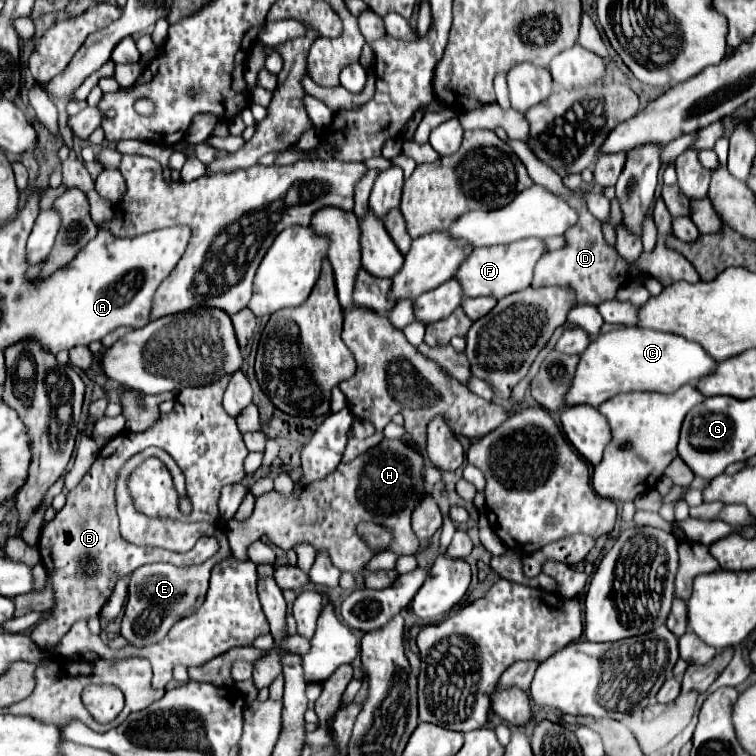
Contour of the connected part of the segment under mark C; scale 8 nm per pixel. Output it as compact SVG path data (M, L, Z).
M617 328L601 334L579 356L573 384L565 394L565 406L599 406L621 392L661 392L673 394L683 384L695 386L699 378L711 374L717 362L697 344L677 334L647 328Z

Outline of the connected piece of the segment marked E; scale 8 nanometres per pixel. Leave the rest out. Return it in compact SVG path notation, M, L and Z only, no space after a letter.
M221 530L215 534L221 536L221 540L219 540L221 550L219 550L219 554L215 554L211 560L203 562L201 566L177 568L173 564L145 564L131 574L125 614L123 614L123 622L121 622L121 634L127 642L131 642L137 648L159 642L167 636L167 632L171 630L171 626L177 620L191 616L203 604L207 588L209 588L211 568L217 562L229 558L229 554L231 554L227 536Z

